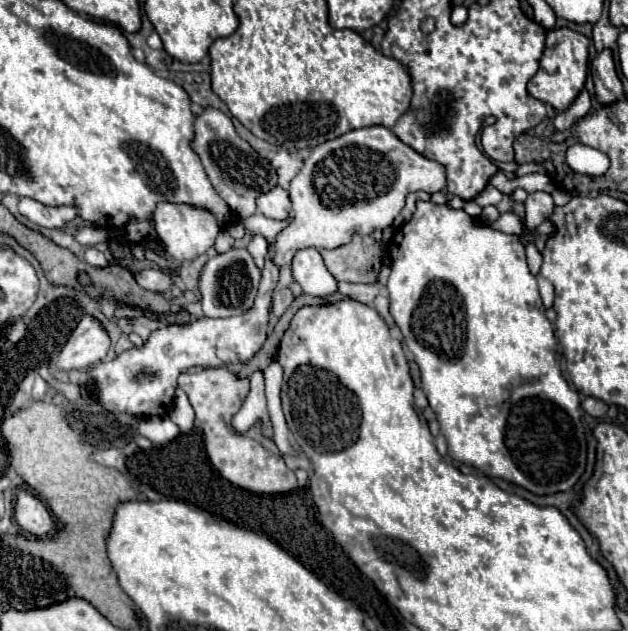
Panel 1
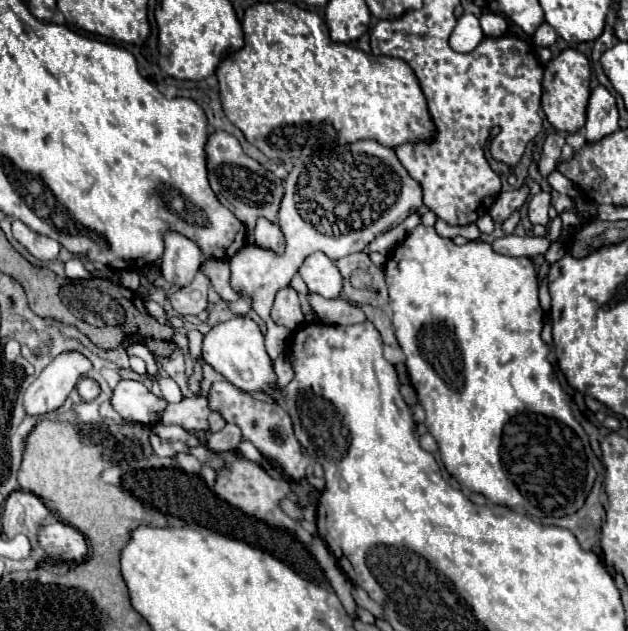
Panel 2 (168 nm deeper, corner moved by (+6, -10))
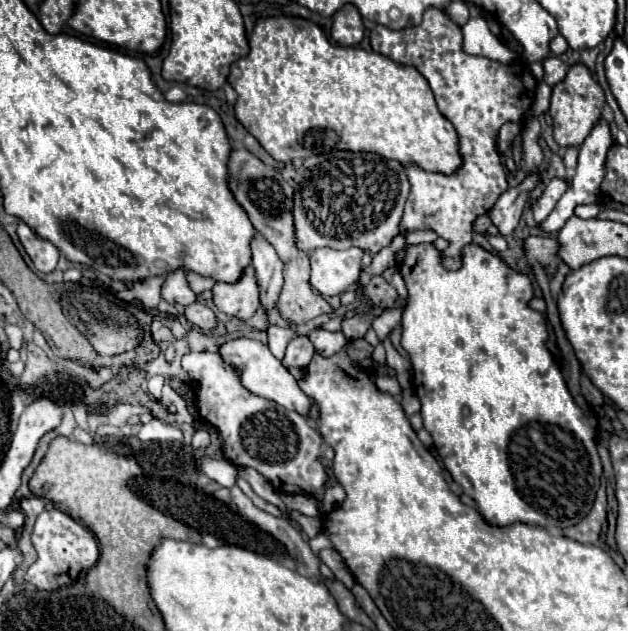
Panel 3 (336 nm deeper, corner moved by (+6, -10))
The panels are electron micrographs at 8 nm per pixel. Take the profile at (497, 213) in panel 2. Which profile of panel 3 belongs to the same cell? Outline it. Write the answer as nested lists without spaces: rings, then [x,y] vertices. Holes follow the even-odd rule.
[[[527,176],[519,186],[503,192],[503,196],[499,196],[495,206],[489,210],[491,222],[497,226],[501,236],[509,236],[517,228],[523,208],[529,200],[529,192],[537,186],[537,182],[537,176]]]

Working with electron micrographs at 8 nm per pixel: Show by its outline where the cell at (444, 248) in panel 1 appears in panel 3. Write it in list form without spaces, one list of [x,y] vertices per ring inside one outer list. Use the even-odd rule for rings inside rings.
[[[419,244],[407,248],[407,258],[399,266],[403,280],[409,290],[409,302],[403,312],[403,338],[401,344],[407,350],[411,364],[413,364],[413,388],[421,400],[421,418],[423,427],[429,430],[435,450],[441,456],[445,468],[453,476],[455,482],[461,484],[463,492],[471,496],[477,504],[479,514],[491,524],[491,526],[509,526],[513,522],[525,522],[525,524],[537,524],[543,528],[569,528],[579,524],[591,510],[595,494],[601,486],[601,460],[597,450],[597,426],[598,421],[592,410],[585,412],[579,404],[575,404],[563,374],[553,360],[551,352],[545,346],[545,340],[549,338],[547,322],[543,314],[531,310],[527,302],[533,298],[533,286],[529,276],[519,274],[517,270],[509,268],[497,254],[483,250],[481,246],[469,244],[463,250],[463,266],[459,270],[447,270],[441,264],[441,252],[433,248],[433,244]]]

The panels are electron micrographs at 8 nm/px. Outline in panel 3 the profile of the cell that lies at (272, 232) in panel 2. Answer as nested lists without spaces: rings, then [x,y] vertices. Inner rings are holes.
[[[255,236],[251,242],[253,250],[253,270],[259,284],[261,294],[261,308],[265,312],[273,310],[277,306],[277,298],[281,294],[283,286],[283,262],[279,260],[277,252],[269,242],[265,242],[263,236]]]

